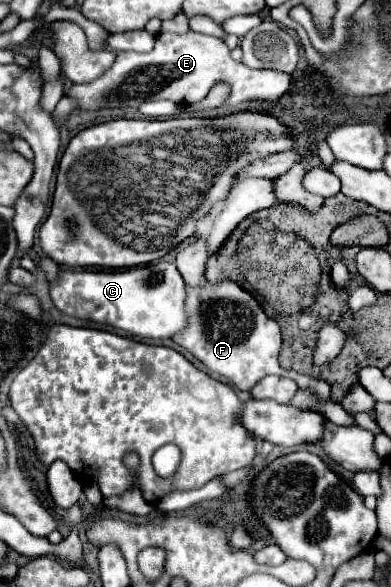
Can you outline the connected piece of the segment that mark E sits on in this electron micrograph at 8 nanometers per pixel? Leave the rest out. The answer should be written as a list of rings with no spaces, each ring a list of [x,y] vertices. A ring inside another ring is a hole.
[[[187,31],[183,35],[177,33],[161,33],[157,35],[155,47],[149,53],[135,53],[135,51],[123,51],[117,55],[117,61],[113,63],[111,69],[107,69],[99,79],[91,81],[91,83],[73,83],[67,91],[67,97],[71,97],[77,105],[79,111],[99,111],[99,109],[107,109],[107,107],[139,107],[139,103],[143,101],[159,101],[159,99],[169,99],[173,103],[197,103],[201,101],[209,89],[217,83],[217,81],[227,81],[231,85],[231,95],[225,101],[225,105],[229,107],[237,107],[241,103],[247,101],[277,101],[287,89],[289,89],[289,75],[281,73],[281,71],[273,71],[273,69],[249,69],[239,61],[233,61],[229,55],[229,47],[211,35],[201,35],[195,31]]]

